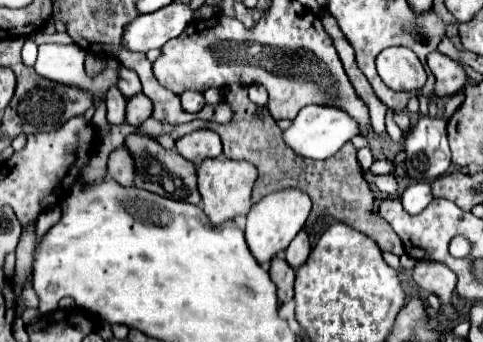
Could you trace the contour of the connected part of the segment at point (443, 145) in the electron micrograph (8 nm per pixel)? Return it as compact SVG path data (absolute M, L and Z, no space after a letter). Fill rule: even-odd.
M420 118L414 128L406 134L406 170L414 180L432 182L444 176L452 164L446 120L442 118Z

